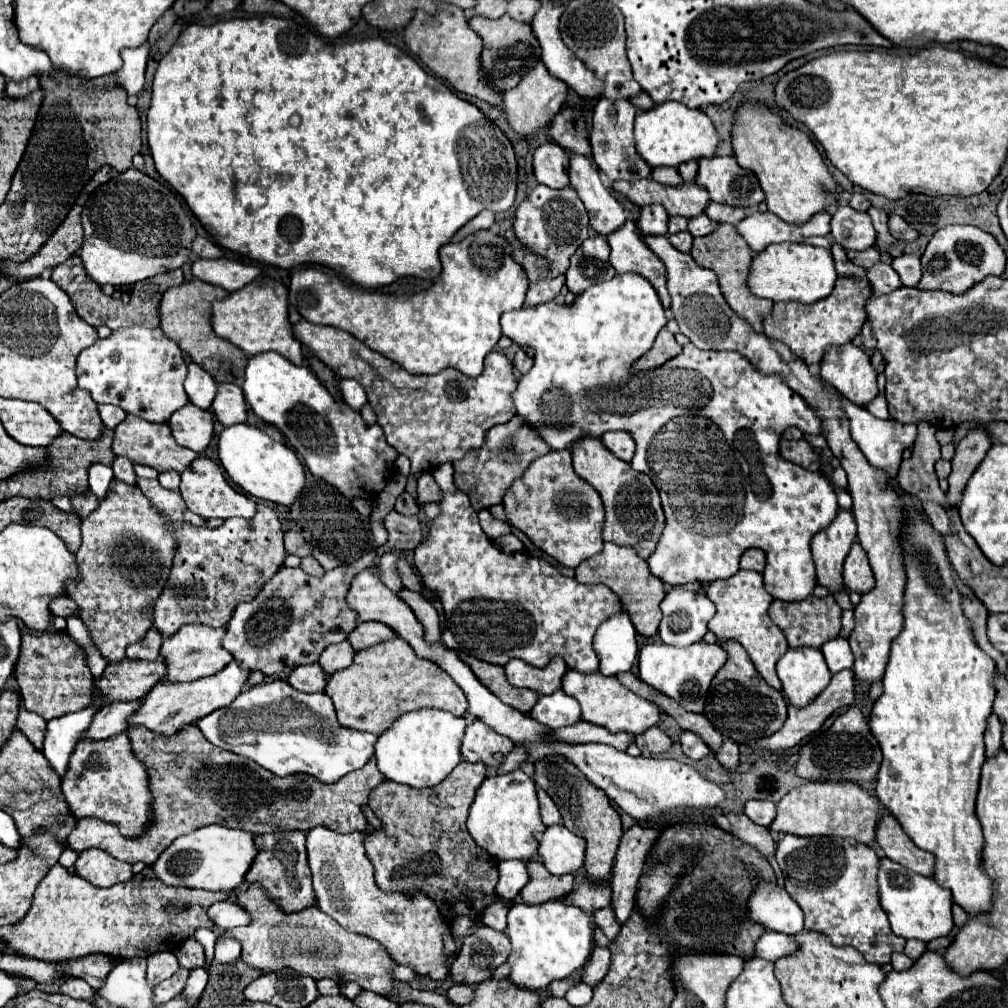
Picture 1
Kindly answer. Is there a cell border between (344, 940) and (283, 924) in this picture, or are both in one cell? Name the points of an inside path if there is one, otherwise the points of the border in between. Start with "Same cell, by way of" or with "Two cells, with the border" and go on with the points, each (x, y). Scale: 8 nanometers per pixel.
Same cell, by way of (283, 926)

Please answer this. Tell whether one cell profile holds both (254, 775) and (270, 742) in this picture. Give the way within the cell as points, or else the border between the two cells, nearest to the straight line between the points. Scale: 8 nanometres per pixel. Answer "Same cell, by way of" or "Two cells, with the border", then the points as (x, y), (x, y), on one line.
Two cells, with the border (223, 749), (252, 759), (260, 767), (268, 769), (268, 771), (271, 771), (278, 777), (289, 777), (290, 775), (296, 776), (299, 774)

